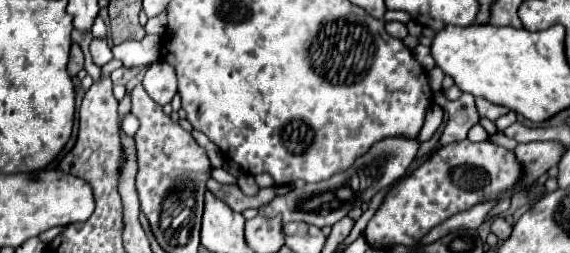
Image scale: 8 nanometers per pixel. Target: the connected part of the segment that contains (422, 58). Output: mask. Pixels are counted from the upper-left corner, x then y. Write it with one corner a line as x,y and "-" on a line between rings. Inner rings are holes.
417,44
415,46
415,50
413,50
413,54
415,54
415,58
417,58
417,62
429,72
435,64
433,64
433,58
429,56
429,48
427,46
423,46
423,44

